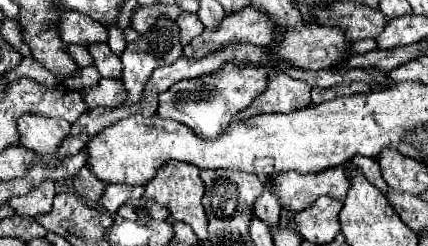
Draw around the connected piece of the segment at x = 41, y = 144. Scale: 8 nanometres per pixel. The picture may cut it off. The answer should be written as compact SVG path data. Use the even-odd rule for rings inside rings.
M21 116L17 124L21 132L21 146L39 156L53 154L71 132L69 122L61 124L59 120L43 116Z

